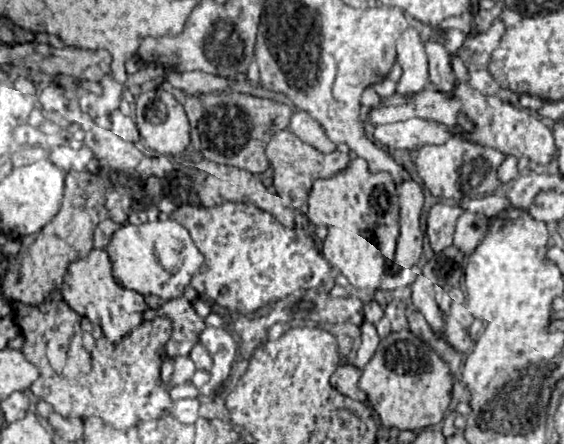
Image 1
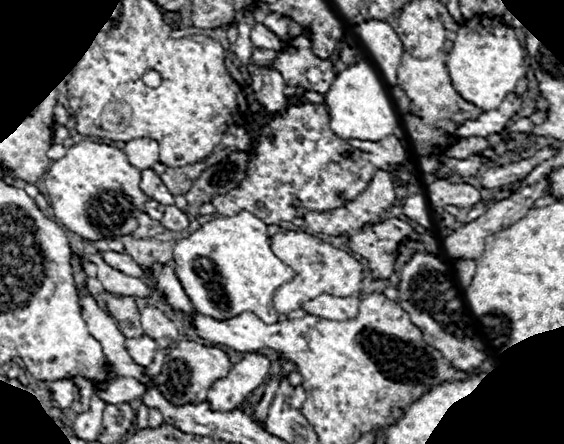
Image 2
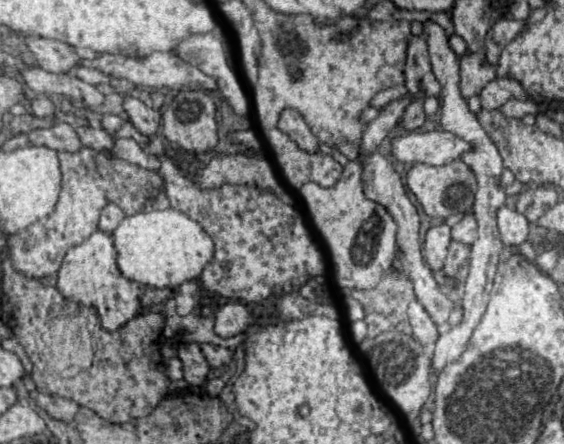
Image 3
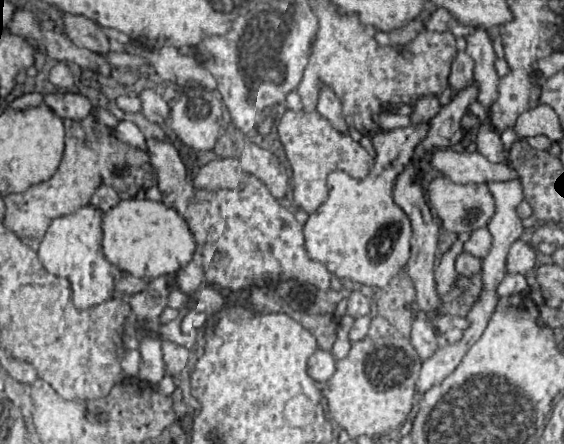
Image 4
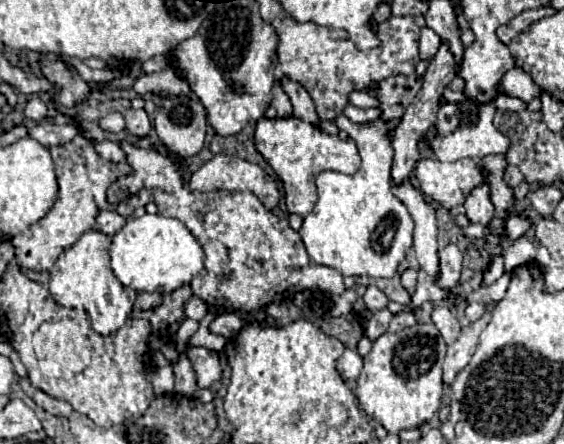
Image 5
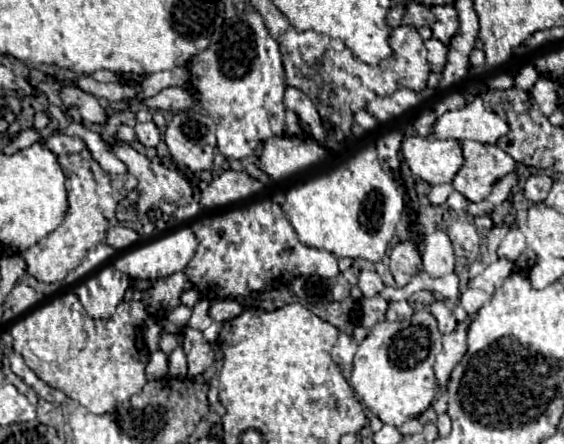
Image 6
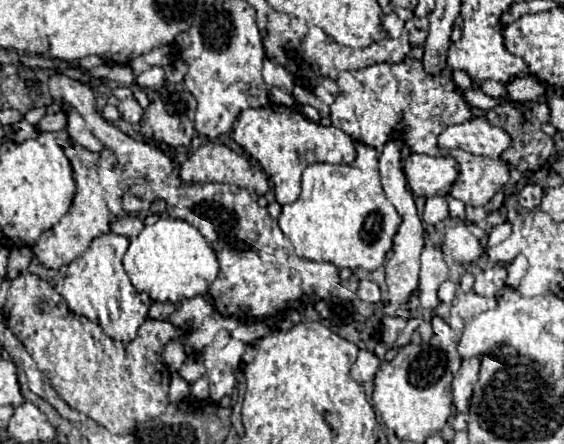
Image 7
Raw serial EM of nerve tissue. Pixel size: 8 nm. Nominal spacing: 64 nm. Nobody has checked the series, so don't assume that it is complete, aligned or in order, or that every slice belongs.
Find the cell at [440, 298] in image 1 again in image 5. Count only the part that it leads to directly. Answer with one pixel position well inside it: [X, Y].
[442, 318]

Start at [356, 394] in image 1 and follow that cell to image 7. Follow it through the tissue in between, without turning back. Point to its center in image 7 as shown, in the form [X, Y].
[365, 369]

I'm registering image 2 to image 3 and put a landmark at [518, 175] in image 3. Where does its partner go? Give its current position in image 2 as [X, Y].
[148, 427]

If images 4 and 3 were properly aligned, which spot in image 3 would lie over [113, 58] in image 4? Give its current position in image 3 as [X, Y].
[94, 79]

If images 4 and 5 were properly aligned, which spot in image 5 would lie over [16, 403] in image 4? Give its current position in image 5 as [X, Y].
[57, 440]

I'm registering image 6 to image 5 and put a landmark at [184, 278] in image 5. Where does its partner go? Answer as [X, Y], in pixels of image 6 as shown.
[176, 263]

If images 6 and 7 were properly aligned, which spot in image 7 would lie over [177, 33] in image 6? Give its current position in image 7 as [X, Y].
[158, 13]

